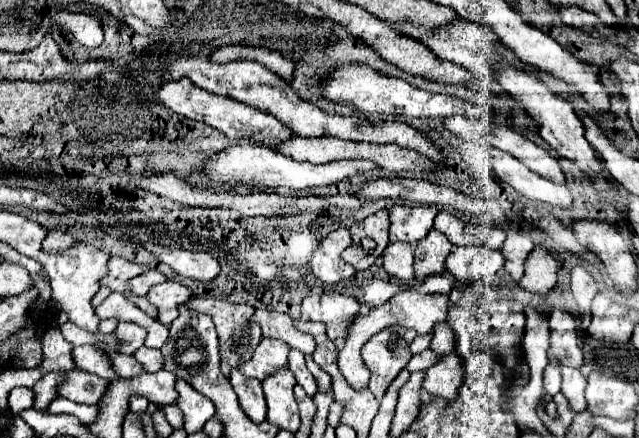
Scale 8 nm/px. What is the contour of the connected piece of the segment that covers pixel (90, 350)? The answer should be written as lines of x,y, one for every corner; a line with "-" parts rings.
78,346
78,348
74,348
72,358
74,358
76,368
80,368
80,370
92,372
92,374
102,376
106,380
116,378
108,356
102,350
96,350
94,346

